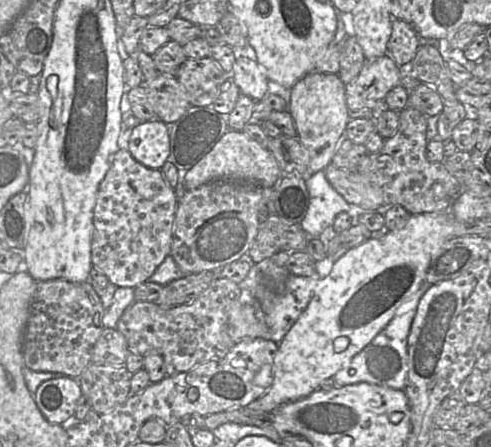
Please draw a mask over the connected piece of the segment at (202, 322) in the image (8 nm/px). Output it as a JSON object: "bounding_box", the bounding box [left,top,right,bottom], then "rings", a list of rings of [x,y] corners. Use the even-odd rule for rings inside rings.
{"bounding_box":[116,279,241,376],"rings":[[[227,279],[213,280],[208,287],[191,303],[163,308],[157,303],[134,301],[125,309],[116,329],[121,332],[128,344],[129,351],[144,356],[149,351],[159,351],[165,363],[166,376],[187,372],[195,366],[224,358],[235,342],[230,335],[230,310],[232,302],[241,296],[239,284]]]}

